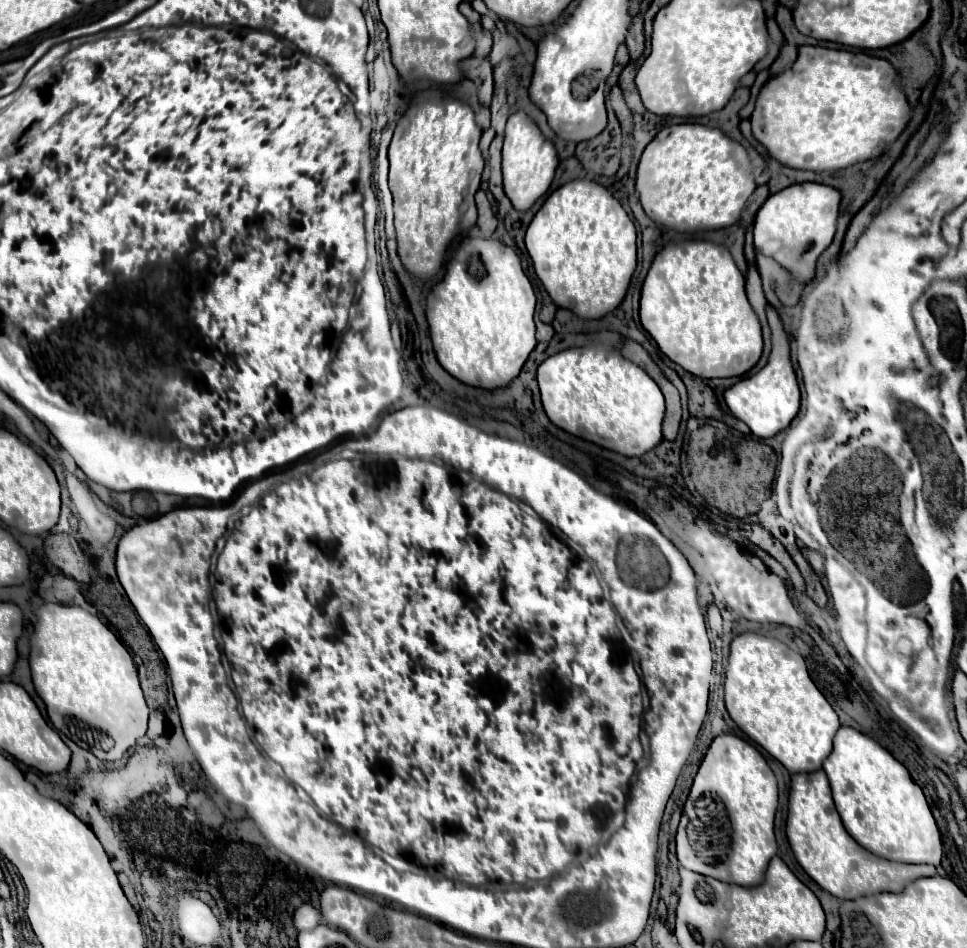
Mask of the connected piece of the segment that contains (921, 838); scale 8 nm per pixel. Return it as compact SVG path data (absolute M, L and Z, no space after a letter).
M842 726L836 736L834 736L834 750L832 754L824 760L824 772L828 774L830 788L832 788L832 798L836 804L836 810L842 818L844 828L848 834L868 852L894 860L894 862L910 862L910 864L932 864L938 866L942 858L942 840L938 826L934 822L934 816L928 808L928 802L924 798L922 788L910 778L908 770L886 750L882 748L876 740L870 736Z

